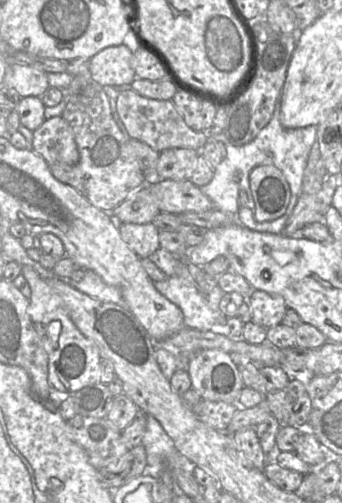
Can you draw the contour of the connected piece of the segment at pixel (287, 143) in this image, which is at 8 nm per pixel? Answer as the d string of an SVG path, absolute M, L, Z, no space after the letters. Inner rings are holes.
M282 91L276 104L275 111L269 123L249 143L244 145L232 144L222 132L217 135L209 135L209 140L219 141L223 160L214 168L212 180L200 187L201 191L211 199L216 209L237 215L238 221L243 226L259 232L283 233L290 215L302 194L302 181L307 158L312 146L316 143L317 126L286 129L281 125L281 102ZM272 164L282 171L291 191L290 202L286 213L273 221L258 222L253 211L239 204L239 191L245 189L250 191L249 173L258 165Z

